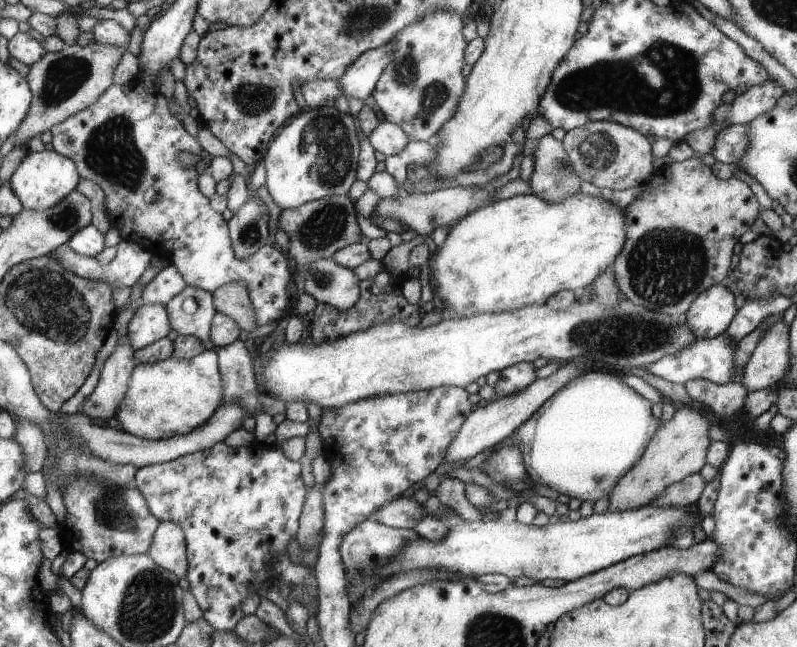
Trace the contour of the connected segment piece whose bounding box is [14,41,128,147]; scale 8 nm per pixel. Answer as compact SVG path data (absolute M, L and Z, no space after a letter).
M99 41L88 46L68 46L61 52L47 52L28 76L35 98L29 118L18 128L14 137L16 147L30 142L38 134L52 132L54 126L96 104L112 86L115 86L116 70L127 52L126 46L101 44Z

